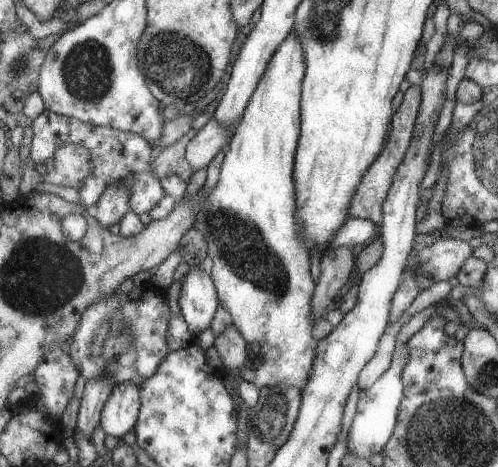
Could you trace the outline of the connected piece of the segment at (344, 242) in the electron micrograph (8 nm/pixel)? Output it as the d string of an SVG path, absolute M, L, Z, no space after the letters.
M349 218L342 226L342 229L335 234L334 241L324 249L324 252L331 252L335 248L351 248L356 251L377 235L377 226L371 220L361 218Z

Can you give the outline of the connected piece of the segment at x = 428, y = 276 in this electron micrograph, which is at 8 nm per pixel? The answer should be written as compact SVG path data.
M452 237L435 240L429 246L407 254L402 274L407 274L407 270L414 274L419 292L430 289L435 283L456 277L463 262L472 256L471 249L467 242Z

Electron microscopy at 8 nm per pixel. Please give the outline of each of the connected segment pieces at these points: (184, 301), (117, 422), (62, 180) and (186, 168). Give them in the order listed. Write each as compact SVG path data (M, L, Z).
M193 267L183 276L179 290L180 316L192 336L210 327L218 300L209 274Z
M129 382L117 384L112 388L98 421L105 436L122 439L134 428L139 409L137 390L137 386Z
M81 144L61 146L54 157L43 166L34 166L44 183L57 184L77 190L83 176L89 172L89 154Z
M190 128L183 136L177 138L173 144L165 146L157 156L154 157L154 174L155 178L161 179L167 174L177 174L189 183L189 177L194 172L191 165L185 160L185 150L191 138L195 135L195 130Z

